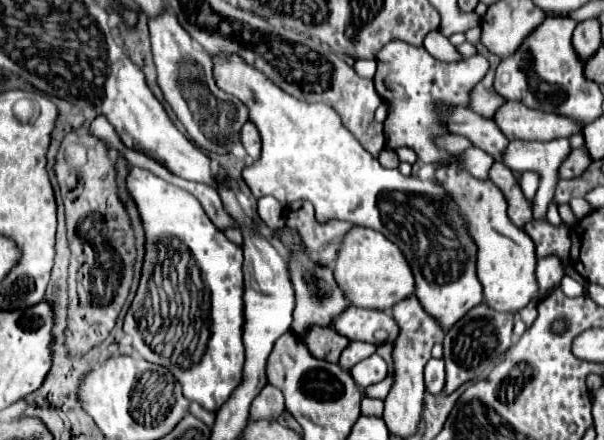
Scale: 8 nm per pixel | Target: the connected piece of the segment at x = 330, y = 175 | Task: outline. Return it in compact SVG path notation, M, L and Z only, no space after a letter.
M217 54L217 56L213 56L213 76L215 76L217 86L219 86L223 92L233 94L237 100L241 100L241 102L247 106L247 110L249 110L249 122L255 122L255 126L257 126L257 130L259 130L259 136L261 136L261 142L263 142L261 158L259 158L255 164L251 164L251 166L247 166L247 168L243 170L243 180L247 182L247 186L251 188L251 192L253 192L255 198L273 196L273 198L277 198L283 206L287 206L287 204L291 204L291 202L295 202L295 200L309 200L309 202L315 206L315 212L317 212L317 220L319 220L319 222L337 218L337 220L347 220L347 222L353 222L353 224L357 224L357 226L367 226L367 228L373 228L373 230L385 234L391 242L395 242L395 244L403 250L403 254L405 254L409 266L413 266L411 270L413 270L415 280L417 280L417 292L415 292L415 296L419 298L423 310L425 310L443 330L449 330L449 328L451 328L455 322L459 322L471 308L475 308L477 304L483 302L483 288L479 286L479 280L475 278L475 244L471 242L471 236L469 236L467 230L465 230L463 218L459 218L457 206L453 206L453 204L447 200L447 194L443 194L443 190L441 190L437 184L433 184L433 182L421 182L417 176L405 178L405 176L399 174L399 170L387 170L387 168L383 168L383 166L359 144L359 140L341 124L339 114L337 114L331 106L327 106L327 104L309 104L309 102L303 102L303 100L297 100L297 98L289 96L289 94L283 92L277 84L273 84L265 74L261 74L257 68L253 68L253 66L247 64L247 62L243 62L243 58L241 58L239 54Z

